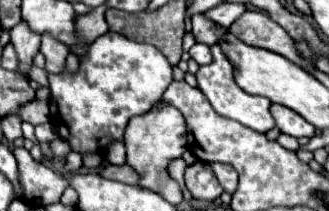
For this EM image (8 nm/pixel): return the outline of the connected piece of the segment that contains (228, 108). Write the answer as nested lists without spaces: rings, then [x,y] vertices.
[[[212,44],[210,46],[210,52],[212,52],[212,62],[206,64],[206,66],[200,66],[198,72],[196,72],[196,80],[198,80],[198,86],[200,90],[204,92],[204,96],[210,100],[212,108],[224,116],[224,118],[230,118],[230,120],[236,120],[256,132],[268,132],[272,126],[274,126],[274,118],[270,114],[270,100],[268,98],[262,98],[262,96],[252,96],[252,94],[246,94],[234,80],[234,68],[232,64],[228,62],[226,54],[222,52],[220,44]]]

